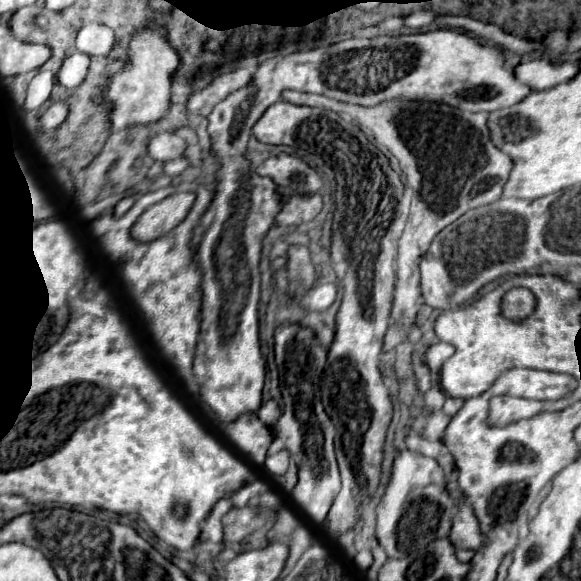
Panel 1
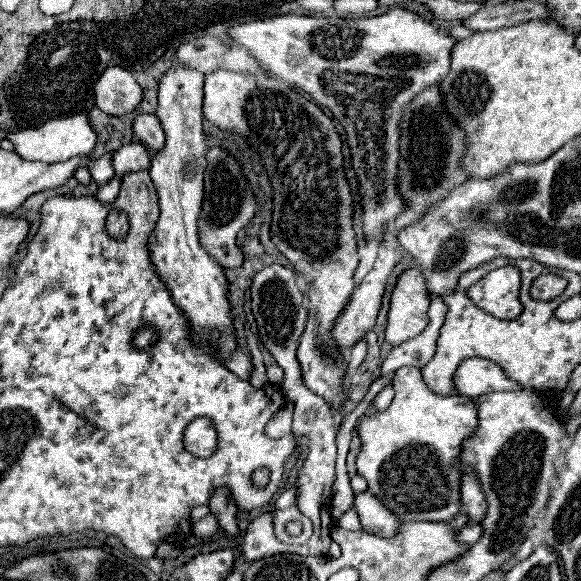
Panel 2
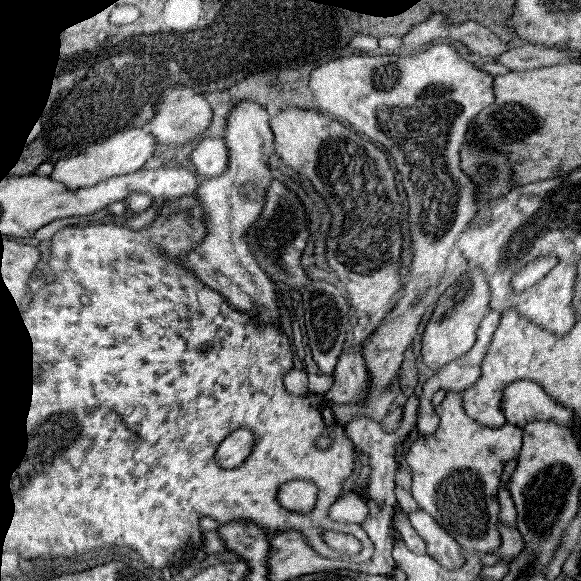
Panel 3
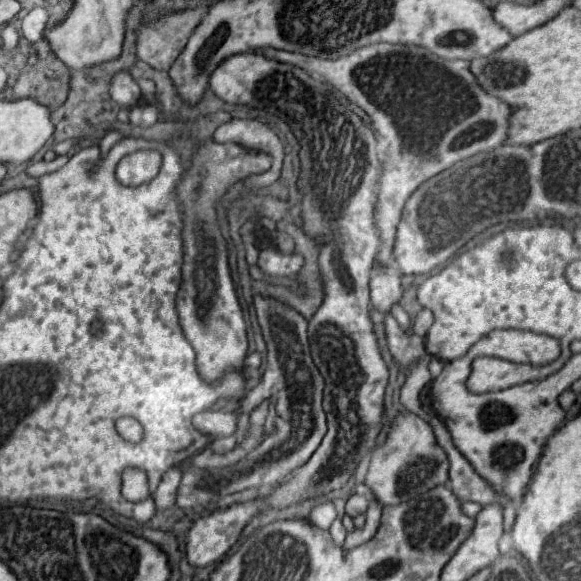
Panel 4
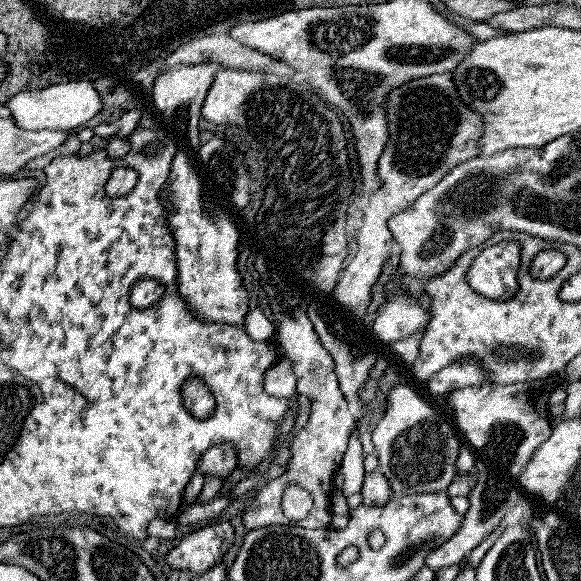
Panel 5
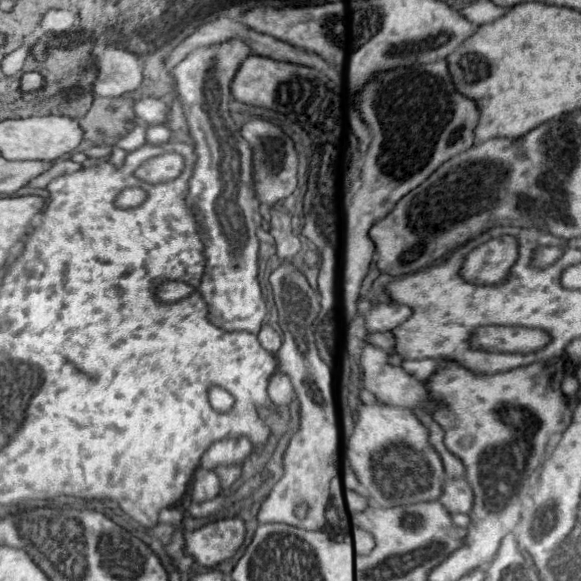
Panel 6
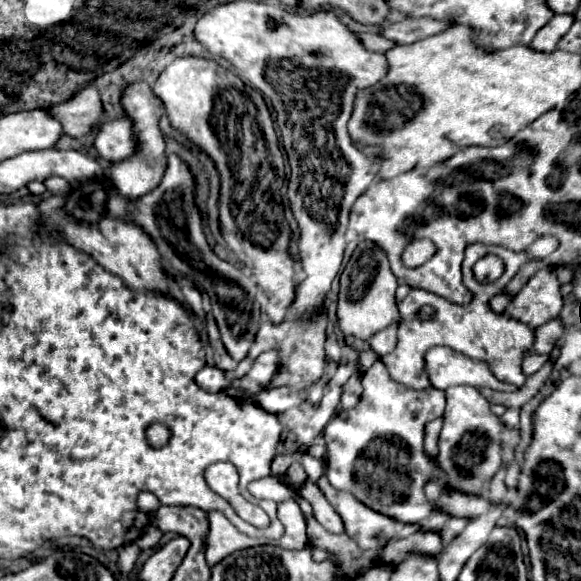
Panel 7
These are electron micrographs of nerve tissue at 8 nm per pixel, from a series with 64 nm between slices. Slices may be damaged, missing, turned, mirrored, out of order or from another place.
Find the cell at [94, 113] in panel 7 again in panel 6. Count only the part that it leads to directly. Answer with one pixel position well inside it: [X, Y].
[119, 77]

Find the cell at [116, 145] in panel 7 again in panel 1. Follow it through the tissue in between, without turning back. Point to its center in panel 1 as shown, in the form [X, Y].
[166, 147]

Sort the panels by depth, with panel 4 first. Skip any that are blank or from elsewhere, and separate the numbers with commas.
4, 1, 6, 5, 2, 3, 7

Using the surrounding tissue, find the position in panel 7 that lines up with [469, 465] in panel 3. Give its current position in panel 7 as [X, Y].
[391, 433]

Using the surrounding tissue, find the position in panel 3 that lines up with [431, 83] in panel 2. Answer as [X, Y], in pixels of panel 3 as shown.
[482, 110]

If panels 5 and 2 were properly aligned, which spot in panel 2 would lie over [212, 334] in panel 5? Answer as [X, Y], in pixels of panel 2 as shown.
[216, 384]

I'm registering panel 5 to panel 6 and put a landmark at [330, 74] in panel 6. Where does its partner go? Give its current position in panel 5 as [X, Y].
[300, 78]

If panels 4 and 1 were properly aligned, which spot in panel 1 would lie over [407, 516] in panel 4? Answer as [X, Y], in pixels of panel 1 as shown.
[408, 569]

